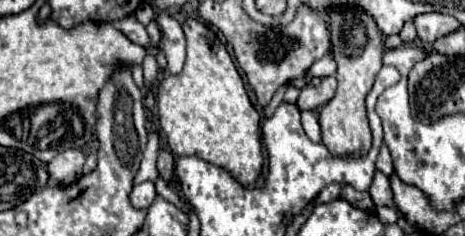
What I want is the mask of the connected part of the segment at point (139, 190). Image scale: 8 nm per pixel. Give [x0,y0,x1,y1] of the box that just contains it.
[131,181,157,209]

